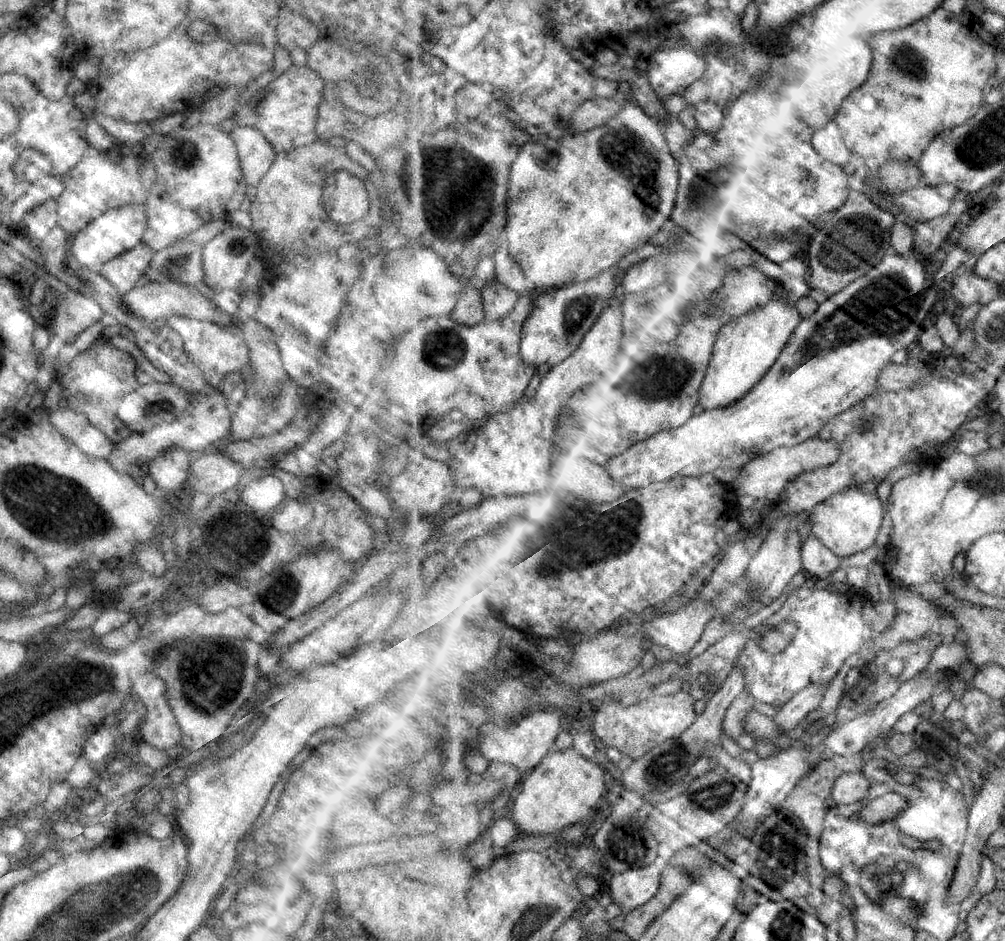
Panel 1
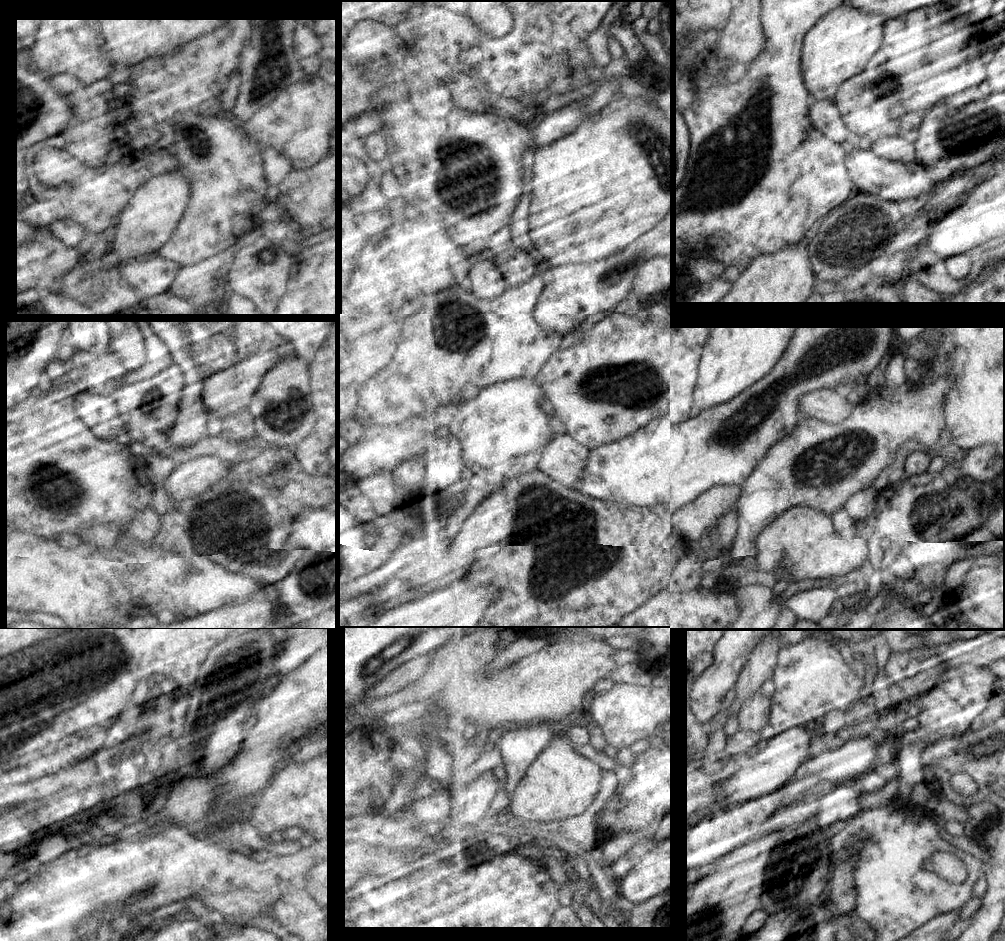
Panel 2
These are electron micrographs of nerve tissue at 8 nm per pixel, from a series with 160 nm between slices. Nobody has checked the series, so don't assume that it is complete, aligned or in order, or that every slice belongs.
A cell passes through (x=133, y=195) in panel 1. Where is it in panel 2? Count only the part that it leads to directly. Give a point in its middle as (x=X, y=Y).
(x=98, y=194)

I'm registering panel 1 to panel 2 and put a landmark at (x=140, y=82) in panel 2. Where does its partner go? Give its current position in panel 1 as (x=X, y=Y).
(x=116, y=81)

